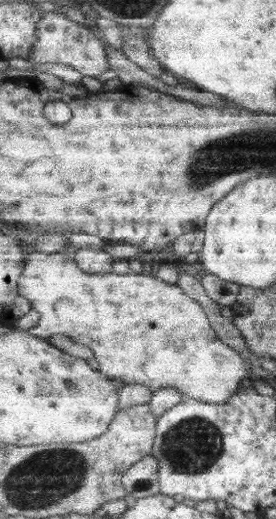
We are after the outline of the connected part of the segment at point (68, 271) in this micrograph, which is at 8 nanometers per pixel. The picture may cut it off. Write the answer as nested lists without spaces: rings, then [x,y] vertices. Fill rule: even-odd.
[[[31,249],[31,257],[29,257],[29,263],[27,263],[27,269],[23,277],[21,277],[21,294],[25,295],[31,300],[31,303],[37,311],[41,312],[42,318],[37,327],[31,327],[29,333],[37,335],[37,337],[49,340],[51,336],[57,333],[65,333],[69,335],[71,339],[84,343],[87,347],[91,347],[97,355],[97,361],[101,361],[101,371],[105,371],[105,375],[116,379],[122,379],[125,384],[129,383],[141,383],[146,385],[150,390],[154,392],[159,391],[162,387],[175,387],[186,396],[186,399],[193,397],[193,399],[205,400],[205,403],[213,403],[217,405],[225,405],[235,395],[241,387],[245,377],[252,376],[251,365],[249,361],[245,359],[243,355],[236,348],[231,347],[225,340],[222,340],[216,328],[212,326],[212,320],[209,319],[208,311],[205,310],[203,304],[199,303],[193,296],[190,296],[188,292],[184,290],[179,284],[167,283],[158,276],[145,275],[143,273],[135,273],[130,271],[128,274],[121,275],[119,273],[108,273],[105,275],[97,275],[92,272],[87,272],[84,268],[77,263],[77,259],[74,257],[74,251],[67,253],[43,253]]]

